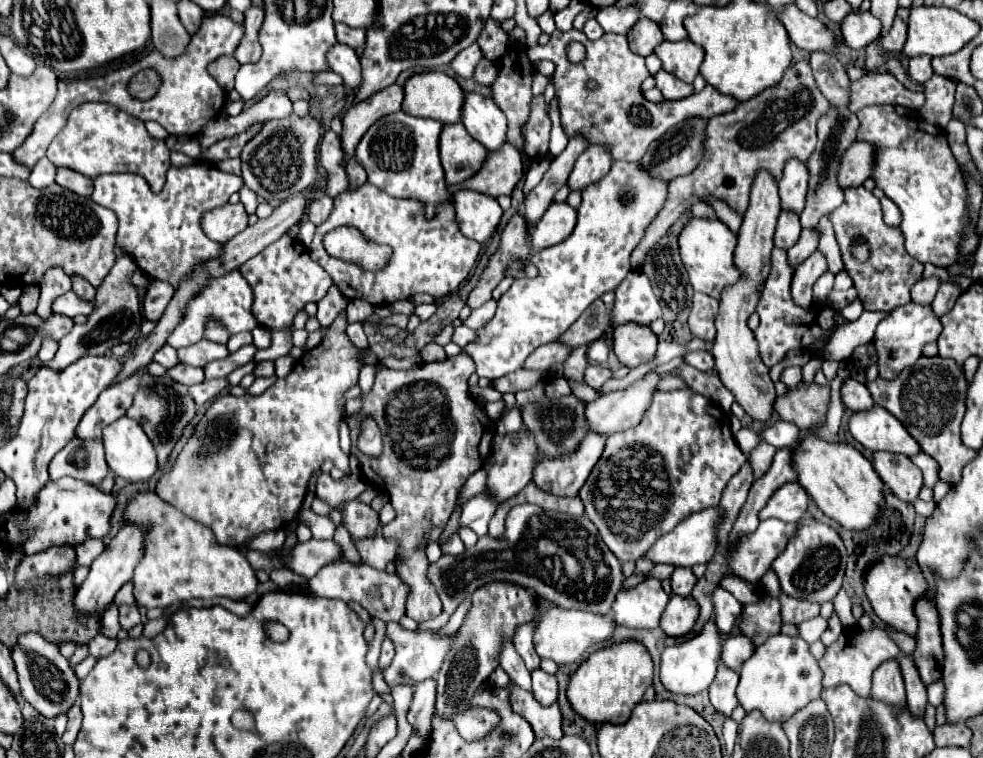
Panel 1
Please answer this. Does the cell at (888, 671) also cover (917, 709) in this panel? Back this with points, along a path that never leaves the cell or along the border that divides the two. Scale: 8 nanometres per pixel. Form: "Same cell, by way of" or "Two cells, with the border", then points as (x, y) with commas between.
Two cells, with the border (897, 658), (905, 681), (907, 704)

